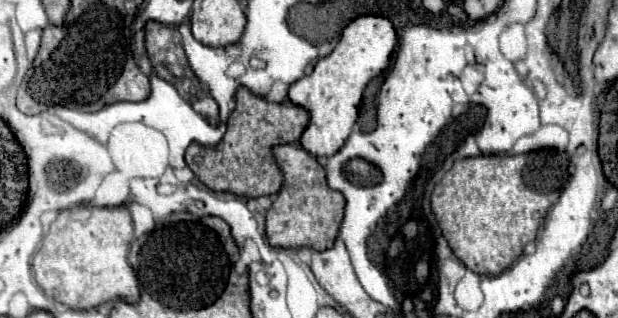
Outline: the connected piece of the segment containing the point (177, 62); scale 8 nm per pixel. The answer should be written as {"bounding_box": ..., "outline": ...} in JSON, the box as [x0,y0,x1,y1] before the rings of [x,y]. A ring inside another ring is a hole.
{"bounding_box":[146,20,204,104],"outline":[[[148,20],[146,22],[146,54],[156,74],[162,80],[174,84],[178,94],[186,98],[190,104],[196,104],[198,96],[200,98],[204,96],[202,86],[186,60],[182,38],[176,28]]]}

